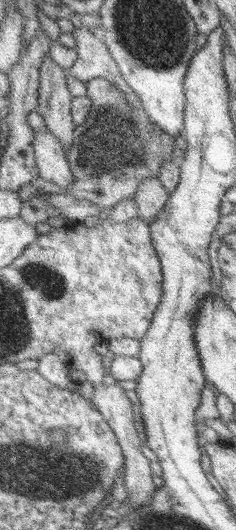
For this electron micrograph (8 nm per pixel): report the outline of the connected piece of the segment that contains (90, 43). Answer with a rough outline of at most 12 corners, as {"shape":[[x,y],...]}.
{"shape":[[84,26],[72,28],[76,60],[66,75],[84,83],[104,78],[142,110],[107,47]]}

